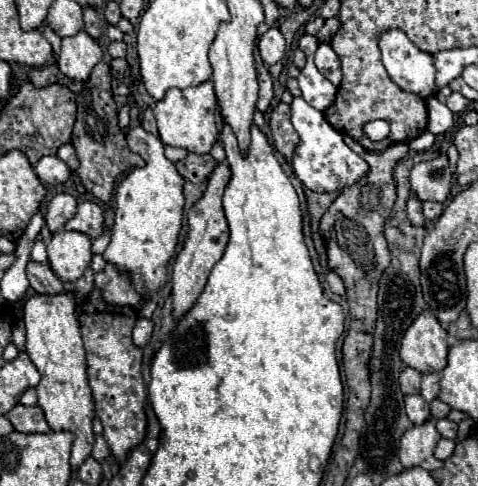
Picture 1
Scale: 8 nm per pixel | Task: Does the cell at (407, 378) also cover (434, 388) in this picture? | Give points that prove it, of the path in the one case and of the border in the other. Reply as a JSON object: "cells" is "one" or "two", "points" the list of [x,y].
{"cells":"two","points":[[420,393],[421,379],[423,375]]}

